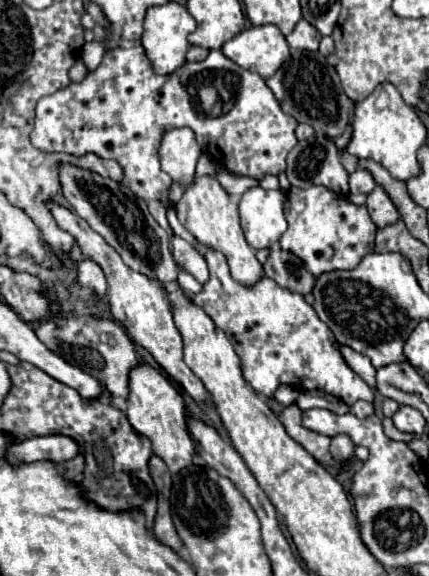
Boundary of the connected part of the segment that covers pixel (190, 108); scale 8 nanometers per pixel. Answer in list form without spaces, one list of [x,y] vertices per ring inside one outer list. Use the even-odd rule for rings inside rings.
[[[134,46],[134,48],[114,48],[114,50],[108,50],[108,52],[104,54],[102,64],[100,64],[94,72],[88,72],[88,76],[84,78],[84,82],[80,82],[80,84],[74,84],[74,82],[72,82],[68,88],[62,88],[62,90],[58,90],[58,92],[50,94],[50,96],[44,96],[44,98],[38,102],[38,106],[36,106],[36,124],[34,124],[34,130],[32,130],[32,134],[30,134],[30,136],[34,136],[34,138],[30,138],[30,140],[32,140],[32,144],[34,144],[36,148],[40,148],[42,152],[66,152],[66,154],[74,154],[74,156],[84,156],[84,154],[92,152],[92,154],[98,154],[100,158],[114,158],[114,160],[124,168],[124,180],[122,180],[122,184],[128,186],[136,196],[140,196],[142,200],[146,200],[148,210],[152,212],[152,216],[156,218],[156,222],[158,222],[162,228],[168,228],[167,210],[170,207],[168,192],[170,184],[172,184],[172,179],[161,171],[161,165],[160,162],[158,162],[158,146],[160,146],[160,134],[162,134],[162,130],[188,126],[188,128],[194,130],[200,148],[202,148],[206,154],[214,156],[214,162],[226,166],[226,168],[228,168],[230,172],[234,172],[234,174],[252,176],[252,178],[262,178],[264,174],[274,174],[274,176],[278,176],[280,172],[284,172],[284,168],[286,168],[286,156],[288,156],[288,152],[290,152],[290,150],[294,148],[294,144],[296,144],[296,136],[294,136],[296,124],[298,124],[298,122],[296,122],[292,116],[288,116],[288,114],[282,112],[280,102],[276,100],[276,96],[272,94],[272,90],[266,86],[266,82],[264,82],[260,76],[256,76],[254,72],[248,72],[248,70],[240,68],[238,64],[234,64],[232,60],[228,60],[220,50],[210,50],[208,58],[202,60],[202,62],[186,62],[186,64],[182,64],[178,70],[174,70],[172,74],[168,74],[168,76],[158,76],[158,74],[154,74],[152,62],[148,60],[144,48],[142,48],[142,46]],[[204,68],[218,68],[220,74],[224,72],[224,98],[222,98],[222,100],[224,100],[224,110],[222,110],[222,114],[216,116],[216,118],[210,118],[210,116],[206,116],[206,114],[202,112],[200,100],[198,100],[198,96],[194,94],[194,76],[200,74]]]

